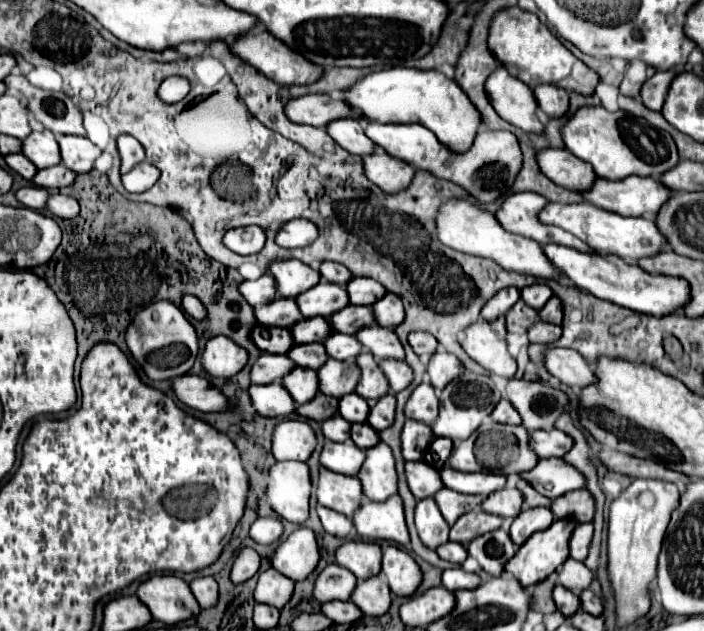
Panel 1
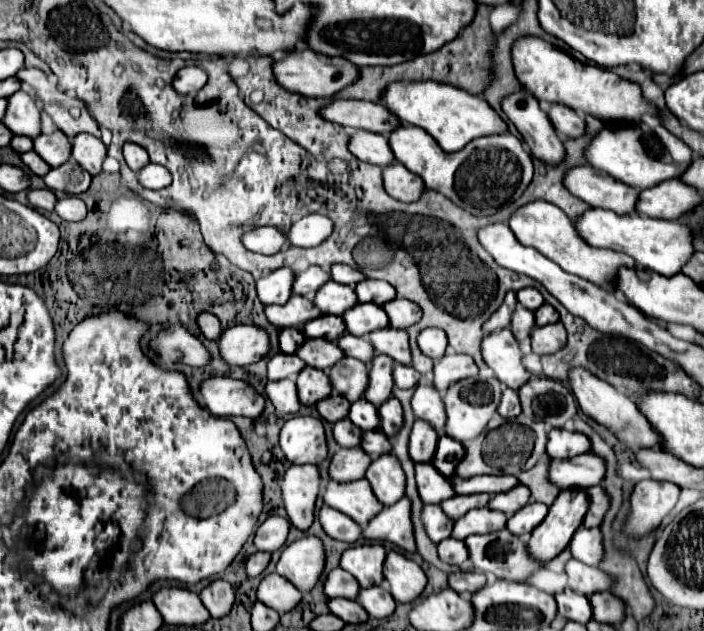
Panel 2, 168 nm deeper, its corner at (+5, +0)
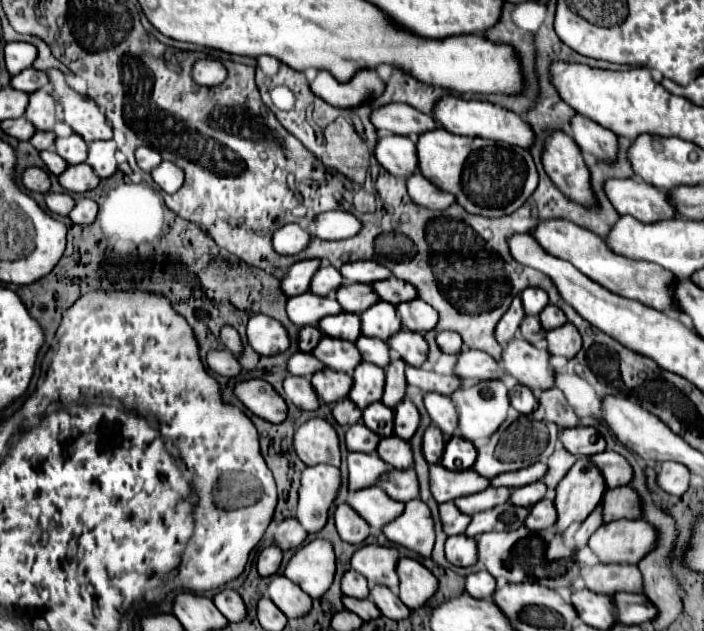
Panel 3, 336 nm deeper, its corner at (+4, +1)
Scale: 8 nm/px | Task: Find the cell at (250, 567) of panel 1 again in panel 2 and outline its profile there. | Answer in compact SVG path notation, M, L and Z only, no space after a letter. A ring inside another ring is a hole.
M263 551L253 553L253 555L247 559L247 563L245 563L247 577L257 577L259 573L263 573L265 567L267 567L267 563L269 563L269 559L271 559L271 553L263 553Z

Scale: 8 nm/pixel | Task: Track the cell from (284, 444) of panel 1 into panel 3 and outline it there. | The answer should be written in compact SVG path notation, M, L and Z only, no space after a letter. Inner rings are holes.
M322 418L304 422L294 434L294 450L306 466L340 466L340 440L334 426Z

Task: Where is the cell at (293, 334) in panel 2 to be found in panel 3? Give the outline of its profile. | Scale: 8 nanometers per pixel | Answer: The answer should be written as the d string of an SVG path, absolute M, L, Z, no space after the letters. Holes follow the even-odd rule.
M306 326L300 330L300 336L298 336L298 346L302 352L312 352L314 346L320 342L322 338L322 330L318 328L312 328L312 326Z

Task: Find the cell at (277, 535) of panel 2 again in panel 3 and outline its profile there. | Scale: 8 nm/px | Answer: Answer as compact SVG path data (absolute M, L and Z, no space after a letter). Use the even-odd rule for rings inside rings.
M288 518L276 530L276 544L282 550L292 550L292 548L302 546L306 536L308 536L308 532L302 530L302 524L296 518Z

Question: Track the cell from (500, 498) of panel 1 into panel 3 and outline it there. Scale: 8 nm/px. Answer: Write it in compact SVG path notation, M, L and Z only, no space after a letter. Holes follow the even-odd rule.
M542 480L538 482L532 482L532 484L526 484L522 488L514 488L512 490L512 496L510 500L516 504L516 506L534 506L536 502L540 502L546 494L546 484Z

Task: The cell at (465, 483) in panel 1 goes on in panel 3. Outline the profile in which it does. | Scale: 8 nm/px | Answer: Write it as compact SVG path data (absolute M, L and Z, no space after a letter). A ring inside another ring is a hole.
M532 464L528 468L510 472L510 474L500 474L498 478L492 478L492 486L510 486L510 488L520 488L532 482L542 480L546 474L546 464Z

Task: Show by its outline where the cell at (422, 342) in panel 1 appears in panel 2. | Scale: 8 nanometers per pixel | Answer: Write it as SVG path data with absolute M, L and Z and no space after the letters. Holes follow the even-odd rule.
M423 329L417 337L417 345L419 349L431 357L431 359L439 359L445 355L447 349L447 335L441 329Z

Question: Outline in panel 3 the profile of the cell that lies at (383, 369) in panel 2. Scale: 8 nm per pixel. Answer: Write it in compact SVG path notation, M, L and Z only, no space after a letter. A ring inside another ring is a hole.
M400 358L392 360L390 366L386 368L386 388L384 388L382 402L390 408L398 406L398 402L402 402L402 398L406 396L404 368L406 368L406 362L402 362Z

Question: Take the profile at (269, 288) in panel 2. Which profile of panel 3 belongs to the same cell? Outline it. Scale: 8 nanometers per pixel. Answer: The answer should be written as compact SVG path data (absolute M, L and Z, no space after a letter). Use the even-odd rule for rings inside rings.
M310 258L310 260L300 260L296 262L290 272L282 278L282 290L286 296L298 296L310 290L310 280L320 268L322 260L320 258Z

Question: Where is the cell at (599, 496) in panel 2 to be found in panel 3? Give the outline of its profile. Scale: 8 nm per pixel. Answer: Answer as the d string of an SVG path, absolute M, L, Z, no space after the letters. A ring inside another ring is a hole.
M620 486L614 490L608 490L604 494L604 522L612 522L612 520L636 520L642 518L642 500L640 494L632 488L632 486Z

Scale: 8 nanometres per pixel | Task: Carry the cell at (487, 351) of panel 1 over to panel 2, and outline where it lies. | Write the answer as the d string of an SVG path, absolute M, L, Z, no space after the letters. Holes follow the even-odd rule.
M507 327L483 337L481 355L495 371L495 377L509 389L519 389L531 377L531 373L521 365L521 349Z

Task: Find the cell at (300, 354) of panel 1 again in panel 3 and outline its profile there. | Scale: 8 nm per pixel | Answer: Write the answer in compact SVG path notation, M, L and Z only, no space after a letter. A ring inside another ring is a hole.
M322 336L320 344L312 350L318 360L322 360L328 368L338 372L352 372L358 362L362 362L362 356L358 354L358 348L352 342Z

